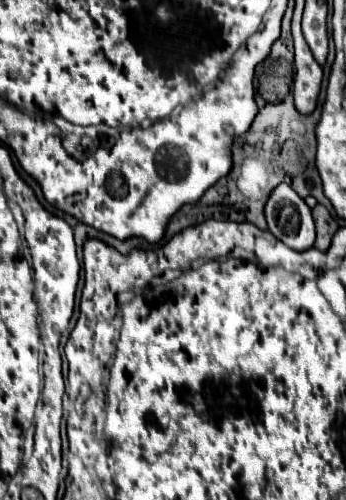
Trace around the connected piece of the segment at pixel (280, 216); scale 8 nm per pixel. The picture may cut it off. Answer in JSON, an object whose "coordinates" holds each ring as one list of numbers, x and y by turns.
{"coordinates":[[285,183,273,189,265,217,269,231,293,251,307,251,315,243,315,225,307,203]]}

